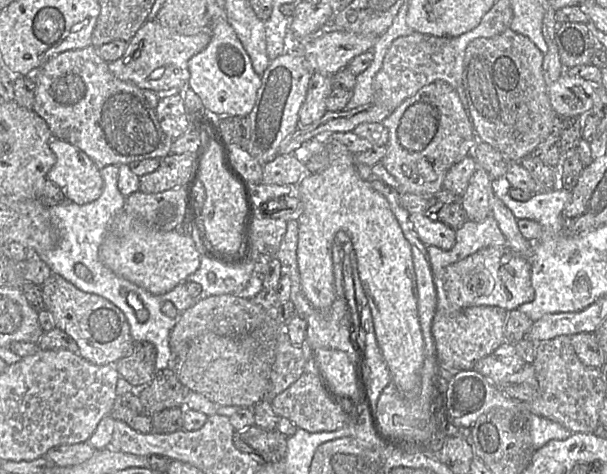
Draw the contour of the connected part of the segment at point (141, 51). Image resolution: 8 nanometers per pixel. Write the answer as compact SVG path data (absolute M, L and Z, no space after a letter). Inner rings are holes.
M154 19L145 21L135 35L127 42L123 56L108 63L111 73L122 81L131 82L141 90L151 90L157 94L183 92L188 87L190 73L188 61L204 50L210 43L210 27L193 36L173 33Z

